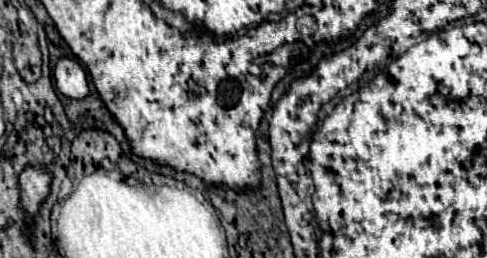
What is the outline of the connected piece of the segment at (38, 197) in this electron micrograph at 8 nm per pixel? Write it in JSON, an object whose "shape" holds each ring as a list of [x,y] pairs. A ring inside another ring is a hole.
{"shape":[[[28,167],[20,175],[20,191],[22,191],[22,207],[32,217],[38,213],[38,207],[46,199],[50,191],[52,175],[46,167]]]}

